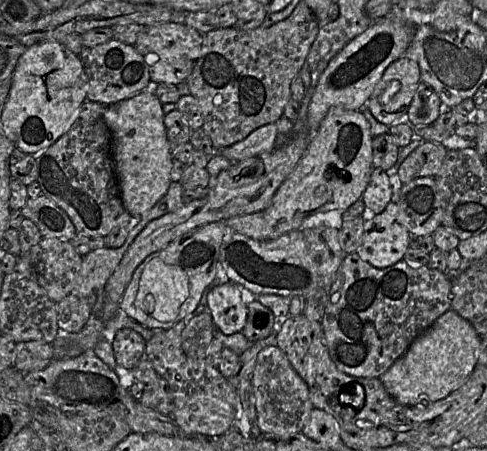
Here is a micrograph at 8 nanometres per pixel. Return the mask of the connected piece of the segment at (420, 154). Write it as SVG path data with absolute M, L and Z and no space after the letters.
M422 142L398 168L398 184L401 186L419 177L434 177L448 150L439 143Z

